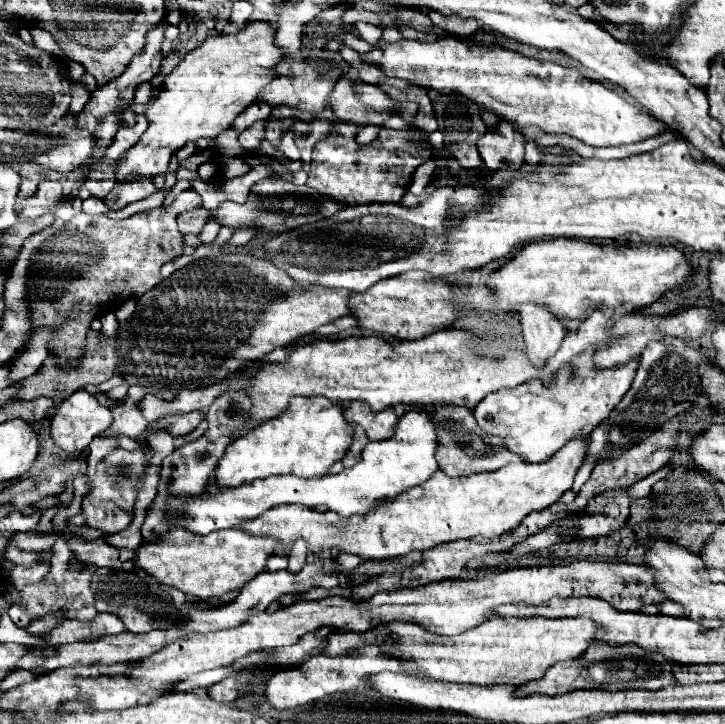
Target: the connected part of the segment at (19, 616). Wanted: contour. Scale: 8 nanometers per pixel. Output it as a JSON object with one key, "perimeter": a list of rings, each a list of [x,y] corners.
{"perimeter":[[[13,604],[13,606],[11,606],[11,610],[9,610],[9,616],[11,616],[13,624],[15,624],[15,626],[19,626],[19,628],[25,628],[25,626],[29,624],[29,618],[27,618],[25,610],[23,610],[21,606],[17,606],[17,604]]]}

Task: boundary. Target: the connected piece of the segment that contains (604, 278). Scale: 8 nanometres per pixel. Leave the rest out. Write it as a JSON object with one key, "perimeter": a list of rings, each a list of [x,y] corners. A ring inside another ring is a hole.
{"perimeter":[[[557,238],[539,240],[521,248],[491,274],[487,288],[495,294],[503,312],[517,312],[519,304],[533,302],[549,308],[565,330],[575,330],[585,320],[585,314],[593,310],[607,312],[607,324],[611,324],[623,312],[649,306],[665,290],[681,284],[691,274],[691,266],[673,246],[599,246],[583,240]]]}

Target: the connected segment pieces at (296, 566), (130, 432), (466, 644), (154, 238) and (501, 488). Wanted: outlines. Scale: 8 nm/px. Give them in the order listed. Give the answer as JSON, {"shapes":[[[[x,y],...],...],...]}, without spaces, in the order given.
{"shapes":[[[[295,542],[293,546],[291,546],[291,554],[289,554],[289,572],[293,572],[293,574],[297,574],[303,566],[305,566],[305,558],[307,558],[307,546],[305,546],[305,542]]],[[[133,400],[123,402],[121,406],[111,410],[113,414],[113,422],[111,428],[107,428],[105,436],[131,436],[137,438],[139,434],[143,434],[147,430],[147,420],[141,416],[141,410],[137,408],[137,404]]],[[[491,618],[471,630],[465,630],[457,636],[437,636],[419,628],[419,624],[395,622],[383,628],[375,628],[365,634],[339,634],[333,632],[327,636],[325,652],[345,654],[363,644],[377,644],[389,656],[409,662],[411,672],[423,674],[435,680],[449,682],[467,682],[467,684],[513,684],[521,686],[531,680],[543,678],[547,668],[555,662],[577,658],[591,644],[597,644],[597,626],[585,618]]],[[[187,190],[187,192],[181,192],[169,206],[145,210],[125,220],[79,214],[73,220],[69,220],[69,230],[51,234],[39,246],[39,252],[31,260],[31,272],[27,280],[27,296],[29,296],[27,300],[29,300],[31,324],[33,324],[31,334],[39,326],[55,326],[47,346],[49,356],[55,356],[55,366],[77,368],[79,360],[83,358],[83,344],[85,344],[91,320],[109,310],[115,310],[119,304],[123,304],[129,298],[139,298],[141,294],[149,290],[149,286],[157,286],[163,280],[159,274],[159,268],[165,262],[173,260],[175,256],[181,256],[185,248],[183,234],[179,232],[175,218],[179,212],[185,212],[187,208],[197,208],[197,206],[201,206],[201,196],[193,190]]],[[[585,438],[569,440],[551,460],[543,464],[507,464],[497,472],[471,474],[463,478],[449,478],[437,470],[433,476],[413,488],[407,488],[395,500],[387,500],[365,514],[349,518],[335,516],[335,512],[319,512],[299,506],[271,508],[259,516],[259,520],[247,520],[241,530],[253,536],[271,536],[283,544],[291,544],[303,538],[309,544],[309,552],[319,554],[325,548],[337,548],[339,552],[355,554],[361,560],[383,560],[405,556],[413,550],[429,550],[443,542],[467,540],[475,536],[499,538],[521,524],[521,520],[535,510],[543,510],[555,504],[565,490],[571,488],[575,472],[585,460],[589,442]]]]}

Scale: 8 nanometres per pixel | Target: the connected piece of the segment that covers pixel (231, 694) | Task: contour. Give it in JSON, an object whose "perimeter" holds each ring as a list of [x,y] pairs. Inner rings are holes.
{"perimeter":[[[217,682],[217,684],[213,684],[213,686],[209,686],[207,688],[207,694],[213,698],[213,700],[217,700],[217,702],[223,702],[223,704],[227,704],[227,702],[233,702],[235,698],[237,698],[237,688],[239,688],[239,684],[235,684],[235,682]]]}

